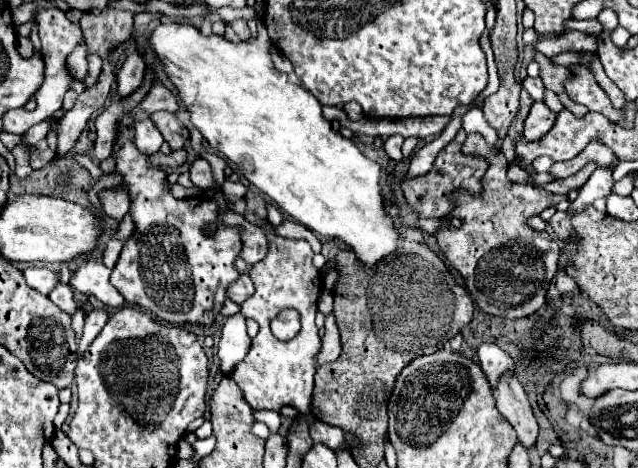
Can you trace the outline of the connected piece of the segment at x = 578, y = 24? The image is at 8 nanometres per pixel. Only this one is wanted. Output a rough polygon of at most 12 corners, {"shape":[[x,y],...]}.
{"shape":[[597,19],[569,20],[565,31],[578,30],[596,37],[603,31]]}

